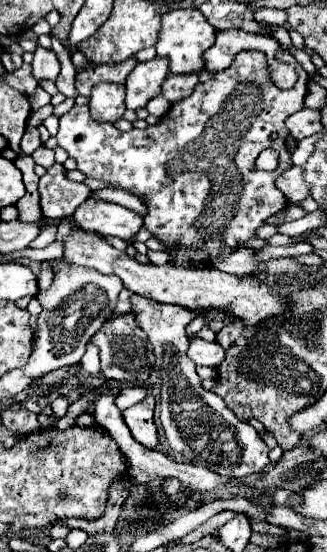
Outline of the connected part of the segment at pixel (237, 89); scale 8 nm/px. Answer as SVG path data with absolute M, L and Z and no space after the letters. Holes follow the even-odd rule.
M241 51L231 67L215 73L207 83L199 83L189 97L173 103L167 115L155 125L123 133L113 123L95 123L87 105L75 105L69 113L59 117L57 141L69 157L77 161L77 169L83 175L99 179L115 189L127 189L143 201L147 207L143 227L163 245L171 247L167 253L173 265L209 269L213 257L225 259L235 253L243 243L255 237L255 231L265 225L267 217L287 207L287 199L283 199L283 193L275 187L275 179L293 165L291 153L285 147L285 137L289 135L285 119L303 109L309 75L291 53L277 53L277 59L295 67L295 87L279 89L273 83L267 57L261 51ZM271 133L279 137L271 141ZM267 147L279 151L279 167L275 171L255 169L257 155Z

